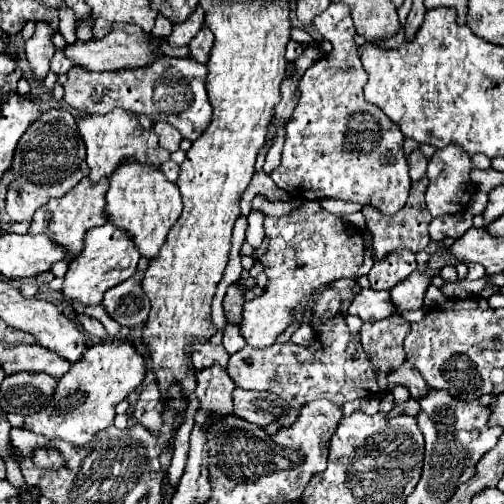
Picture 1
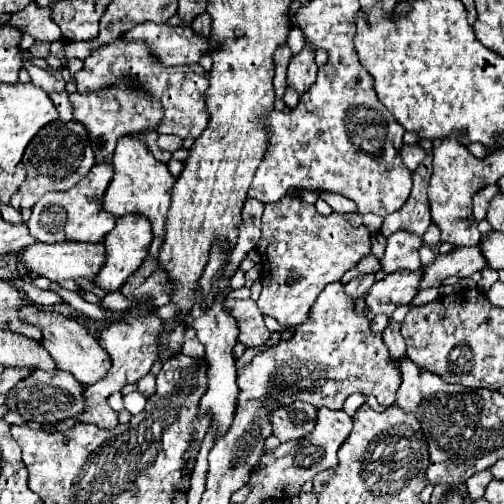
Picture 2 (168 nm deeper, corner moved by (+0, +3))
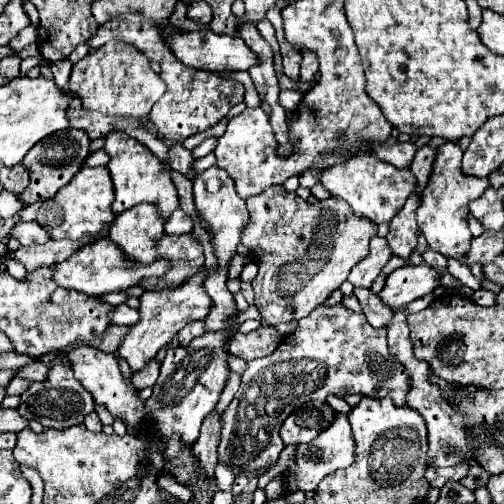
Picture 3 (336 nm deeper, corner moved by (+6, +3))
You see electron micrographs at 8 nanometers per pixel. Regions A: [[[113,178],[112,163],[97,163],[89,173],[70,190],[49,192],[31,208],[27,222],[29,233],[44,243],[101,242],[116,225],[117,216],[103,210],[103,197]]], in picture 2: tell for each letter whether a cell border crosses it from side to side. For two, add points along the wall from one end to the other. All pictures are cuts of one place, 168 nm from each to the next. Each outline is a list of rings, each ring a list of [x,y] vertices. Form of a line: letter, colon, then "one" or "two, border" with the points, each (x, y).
A: one

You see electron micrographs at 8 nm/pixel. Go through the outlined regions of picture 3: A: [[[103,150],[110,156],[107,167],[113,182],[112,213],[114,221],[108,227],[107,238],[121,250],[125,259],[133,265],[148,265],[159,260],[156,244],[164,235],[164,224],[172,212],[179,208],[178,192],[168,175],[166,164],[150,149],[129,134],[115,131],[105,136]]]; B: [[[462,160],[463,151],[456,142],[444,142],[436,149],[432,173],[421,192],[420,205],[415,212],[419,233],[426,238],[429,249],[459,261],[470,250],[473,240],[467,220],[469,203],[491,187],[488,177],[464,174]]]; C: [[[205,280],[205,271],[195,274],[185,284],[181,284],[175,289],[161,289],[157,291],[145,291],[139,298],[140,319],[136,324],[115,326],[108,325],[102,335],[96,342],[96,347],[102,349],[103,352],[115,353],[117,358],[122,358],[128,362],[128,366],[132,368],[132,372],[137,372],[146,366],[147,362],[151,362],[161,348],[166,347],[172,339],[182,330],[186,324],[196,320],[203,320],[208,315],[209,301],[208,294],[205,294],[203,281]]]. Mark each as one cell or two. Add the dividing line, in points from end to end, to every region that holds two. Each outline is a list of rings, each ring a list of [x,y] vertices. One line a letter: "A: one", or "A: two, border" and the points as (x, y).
A: two, border (115, 215), (124, 209), (146, 202), (156, 207), (156, 212), (164, 221)
B: one
C: two, border (126, 328), (120, 340), (115, 352)

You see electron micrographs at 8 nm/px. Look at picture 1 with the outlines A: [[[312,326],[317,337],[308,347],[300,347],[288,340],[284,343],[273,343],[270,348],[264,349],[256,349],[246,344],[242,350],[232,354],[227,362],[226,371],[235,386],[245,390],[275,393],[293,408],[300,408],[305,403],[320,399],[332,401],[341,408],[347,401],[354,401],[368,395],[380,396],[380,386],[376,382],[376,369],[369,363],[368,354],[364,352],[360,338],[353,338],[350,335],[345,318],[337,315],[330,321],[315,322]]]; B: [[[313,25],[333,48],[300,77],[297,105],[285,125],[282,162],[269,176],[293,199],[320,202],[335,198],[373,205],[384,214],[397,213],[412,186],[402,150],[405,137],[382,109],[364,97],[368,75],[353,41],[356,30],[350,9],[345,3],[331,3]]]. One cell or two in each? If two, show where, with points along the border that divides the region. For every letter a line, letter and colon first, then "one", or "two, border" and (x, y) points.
A: one
B: one

